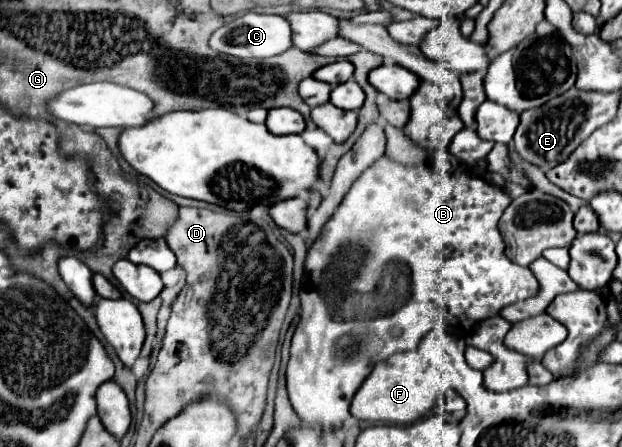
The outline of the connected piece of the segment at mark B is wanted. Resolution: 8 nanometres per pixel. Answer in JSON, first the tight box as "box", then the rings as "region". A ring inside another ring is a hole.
{"box":[286,157,538,431],"region":[[[380,157],[380,161],[376,161],[372,167],[368,167],[358,177],[356,185],[352,185],[350,193],[344,197],[344,201],[340,203],[340,207],[336,209],[336,213],[322,227],[320,237],[316,239],[316,243],[312,245],[312,249],[306,255],[306,265],[304,265],[304,269],[306,269],[304,279],[306,281],[302,281],[302,291],[300,291],[303,311],[302,315],[300,315],[300,321],[298,321],[298,327],[294,331],[294,337],[292,337],[290,361],[288,361],[288,371],[286,371],[288,395],[290,395],[290,401],[292,401],[292,407],[294,407],[294,411],[298,413],[298,417],[306,425],[312,425],[312,427],[318,427],[318,429],[336,431],[336,429],[340,429],[344,425],[346,419],[352,417],[350,403],[359,389],[359,385],[364,381],[364,377],[370,374],[368,372],[370,369],[367,367],[370,356],[372,357],[372,363],[370,363],[372,367],[376,359],[382,361],[382,359],[386,359],[392,353],[416,349],[418,343],[420,343],[420,339],[434,327],[436,319],[440,319],[440,317],[442,319],[448,319],[450,317],[452,319],[452,331],[458,337],[466,337],[478,321],[488,319],[488,317],[494,317],[494,315],[498,315],[498,311],[502,307],[506,307],[510,303],[516,303],[516,301],[522,301],[522,299],[528,299],[528,297],[534,297],[538,293],[538,281],[532,275],[532,271],[528,267],[520,267],[520,265],[512,263],[504,255],[504,243],[502,243],[502,237],[500,237],[500,231],[498,231],[498,221],[500,221],[500,215],[504,213],[504,209],[508,205],[510,205],[510,197],[500,187],[490,185],[490,183],[486,183],[480,177],[464,175],[462,171],[460,171],[460,177],[444,177],[444,175],[434,173],[428,165],[406,167],[406,165],[400,165],[400,163],[396,163],[396,161],[388,159],[388,157]],[[358,331],[366,331],[366,335],[368,335],[366,355],[363,358],[358,357],[358,359],[342,359],[342,357],[336,357],[336,341],[340,337],[344,337],[344,335],[358,333]]]}

